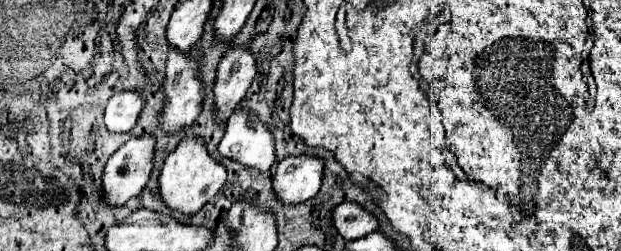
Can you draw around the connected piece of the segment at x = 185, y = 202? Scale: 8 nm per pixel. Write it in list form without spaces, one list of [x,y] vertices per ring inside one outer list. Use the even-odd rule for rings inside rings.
[[[184,137],[178,147],[166,157],[162,173],[160,173],[160,193],[168,207],[178,209],[182,213],[196,213],[204,203],[208,203],[226,183],[226,167],[218,163],[212,155],[208,155],[206,141],[202,137]]]

